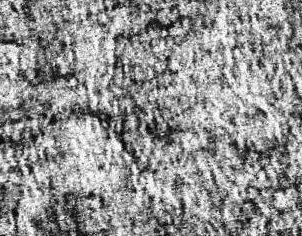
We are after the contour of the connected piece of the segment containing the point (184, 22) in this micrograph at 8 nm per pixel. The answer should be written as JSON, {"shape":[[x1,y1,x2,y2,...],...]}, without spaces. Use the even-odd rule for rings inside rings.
{"shape":[[180,16,168,26,168,42,178,44,188,36,188,32,190,32,190,22,188,22,188,18]]}

